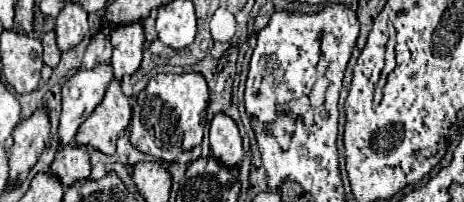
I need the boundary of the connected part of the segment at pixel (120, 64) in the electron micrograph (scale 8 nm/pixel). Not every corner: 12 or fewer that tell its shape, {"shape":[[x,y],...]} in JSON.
{"shape":[[142,25],[112,29],[112,71],[136,73],[144,51]]}

